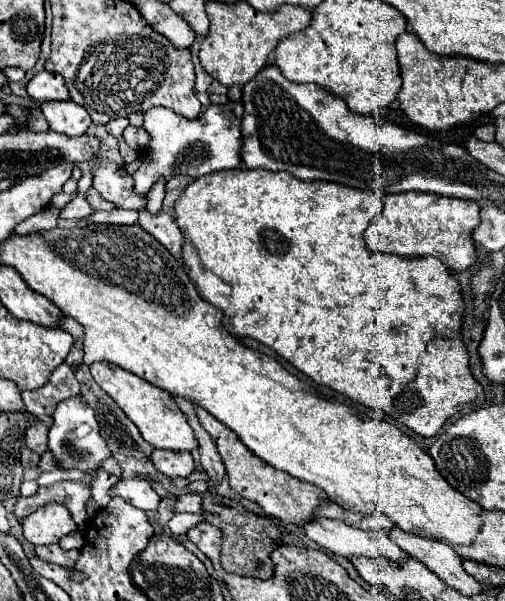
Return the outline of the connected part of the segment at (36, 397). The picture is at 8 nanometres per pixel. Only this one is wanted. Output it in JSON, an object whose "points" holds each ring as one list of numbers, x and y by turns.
{"points":[[59,365,51,379,35,389,35,391,23,391,23,403,25,403,25,411,37,419,43,417,51,417,55,413,57,403,61,403,63,399,73,399,75,395,81,393,79,381,75,379,75,373,71,371,69,365]]}

